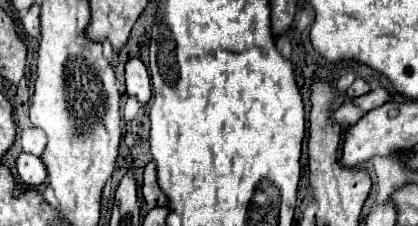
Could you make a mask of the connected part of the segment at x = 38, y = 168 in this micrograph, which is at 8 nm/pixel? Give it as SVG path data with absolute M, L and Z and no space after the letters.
M20 154L16 160L16 170L26 186L40 186L46 180L46 168L42 160L32 154Z

